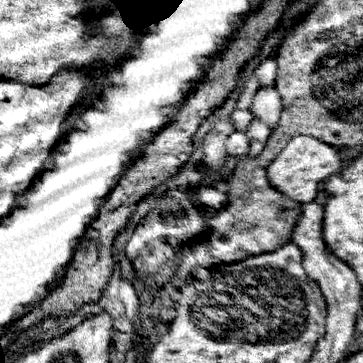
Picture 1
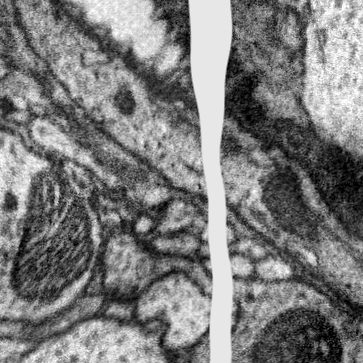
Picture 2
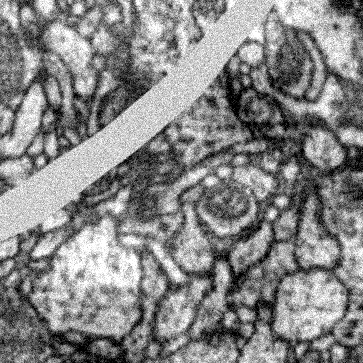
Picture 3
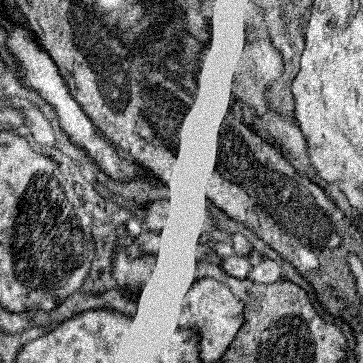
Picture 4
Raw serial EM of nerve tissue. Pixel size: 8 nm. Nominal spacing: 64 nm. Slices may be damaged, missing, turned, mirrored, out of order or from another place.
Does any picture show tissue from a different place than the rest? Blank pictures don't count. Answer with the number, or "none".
3

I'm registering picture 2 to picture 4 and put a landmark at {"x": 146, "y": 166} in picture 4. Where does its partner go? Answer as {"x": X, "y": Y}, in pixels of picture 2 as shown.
{"x": 159, "y": 170}

